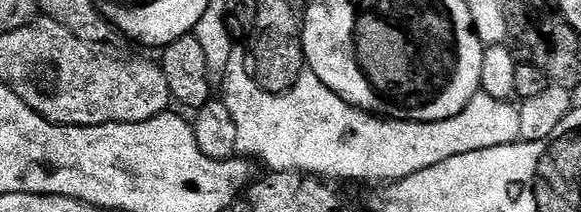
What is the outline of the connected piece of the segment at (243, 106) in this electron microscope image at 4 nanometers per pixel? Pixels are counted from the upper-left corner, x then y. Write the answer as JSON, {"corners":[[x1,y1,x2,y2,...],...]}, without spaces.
{"corners":[[230,61,225,69,225,81,222,82,221,88,225,91,223,103,225,109,229,112,230,119,233,120,233,142,232,147,237,148,242,157,250,158,249,156,258,156,263,163,266,164,266,169,276,170,278,172,312,172,313,175,322,178,334,178,333,176,342,176,345,180,385,180,384,182,396,182,407,178,411,174,415,174,419,170,427,170,431,166,435,166,439,162,447,162,447,158,455,158,459,154,471,154,475,150,487,150,491,146,503,146,504,144,515,144,519,140,519,114,517,108,512,103,503,100,492,100,491,97,478,94,469,101,462,112,455,114,446,120,436,120,435,122,419,122,417,120,391,120,374,116,368,112,363,112,359,108,353,108,347,102,343,102,343,98,339,98,327,86,323,86,323,82,319,82,319,78,314,72,308,70,302,71,300,78,293,83,293,87,288,92,268,92,260,89,259,86,249,84,244,76,242,76,239,64]]}

